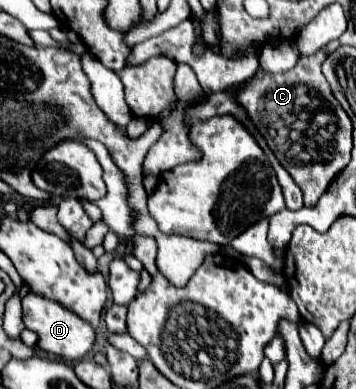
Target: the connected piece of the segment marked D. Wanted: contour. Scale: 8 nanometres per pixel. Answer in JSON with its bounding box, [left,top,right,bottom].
[21,292,95,360]

